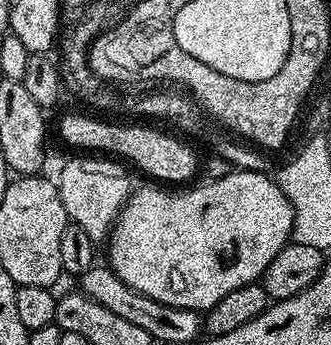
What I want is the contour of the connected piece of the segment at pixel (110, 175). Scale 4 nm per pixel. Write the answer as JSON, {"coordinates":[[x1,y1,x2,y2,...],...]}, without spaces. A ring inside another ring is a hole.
{"coordinates":[[80,156,70,158,62,166,56,177,56,185,60,192,60,200,64,204,64,212,71,223,84,228,95,244,105,243,110,237,118,214,126,201,130,199,132,185,126,175,127,167,121,161,111,160,106,156]]}

